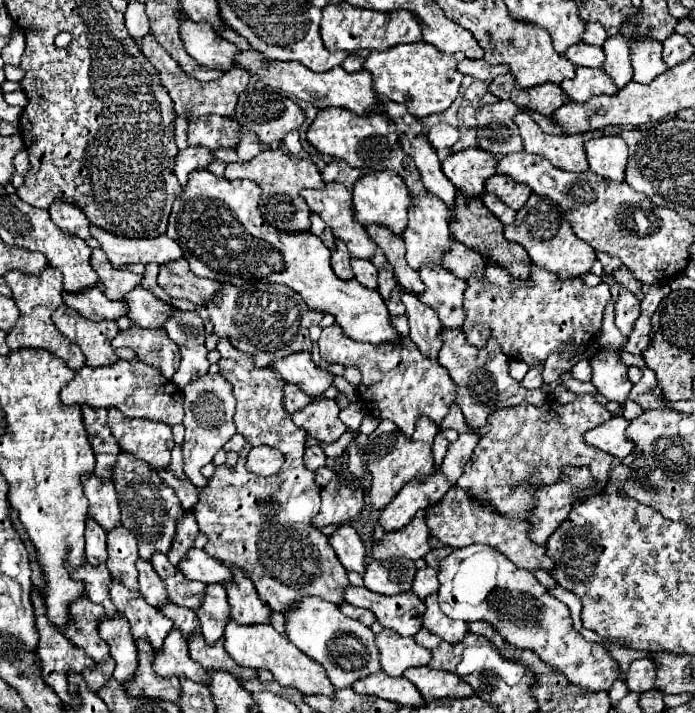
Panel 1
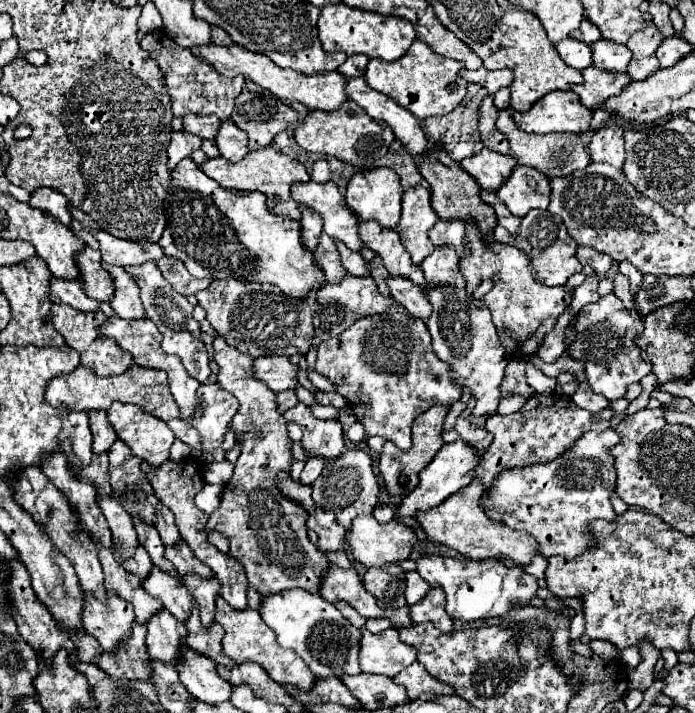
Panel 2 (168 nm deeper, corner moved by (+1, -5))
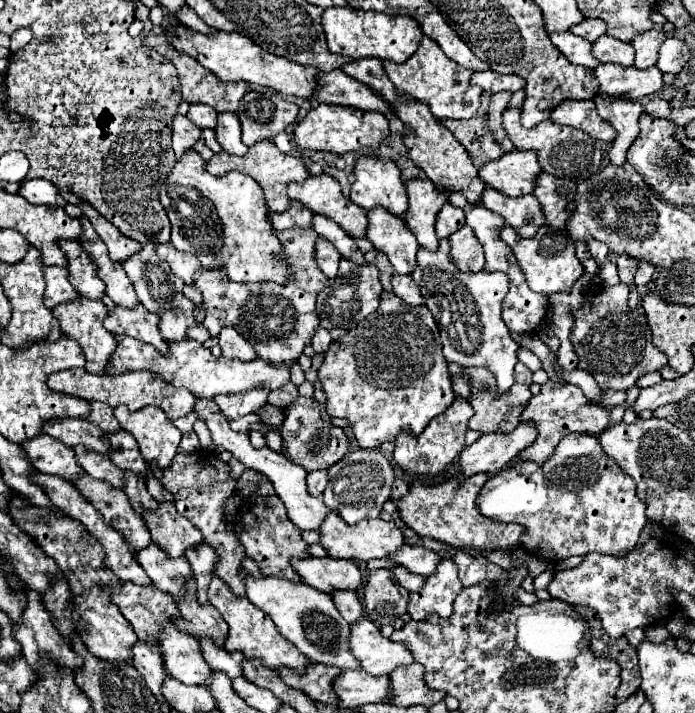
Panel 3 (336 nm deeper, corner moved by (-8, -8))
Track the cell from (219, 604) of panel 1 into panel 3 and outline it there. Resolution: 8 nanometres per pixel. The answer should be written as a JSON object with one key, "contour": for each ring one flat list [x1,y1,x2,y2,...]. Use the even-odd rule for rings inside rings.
{"contour":[[200,544,198,548,192,548,186,552,186,558,192,566,194,572,194,580,198,584,198,602,208,604,208,584,210,578,214,576,214,568,216,568,216,554,208,544]]}

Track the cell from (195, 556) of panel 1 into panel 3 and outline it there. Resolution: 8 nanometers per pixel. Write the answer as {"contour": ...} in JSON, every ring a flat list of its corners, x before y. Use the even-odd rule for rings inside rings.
{"contour":[[160,504,154,514,144,514,152,540,172,558,180,558,188,548,204,544,204,538,192,522,178,514,174,504]]}

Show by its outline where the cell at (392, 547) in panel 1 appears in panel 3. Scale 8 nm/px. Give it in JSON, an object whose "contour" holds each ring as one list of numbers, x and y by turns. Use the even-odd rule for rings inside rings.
{"contour":[[330,512,320,528,320,544,328,550,328,556,332,558,344,558,344,560,356,560,356,562,368,562,368,560,382,560,390,558,404,546,404,536,400,528,394,522,386,522,382,518,366,518,360,524,344,524,342,518,338,518,336,512]]}

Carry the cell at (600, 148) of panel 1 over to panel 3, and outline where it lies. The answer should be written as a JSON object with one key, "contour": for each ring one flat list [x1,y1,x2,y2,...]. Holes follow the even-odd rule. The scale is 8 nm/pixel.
{"contour":[[594,98,598,114,612,124,616,130,616,138,610,142,608,160,614,166,622,166,626,162,626,152,638,136,638,118,642,114,642,104,630,100,614,100,614,98]]}

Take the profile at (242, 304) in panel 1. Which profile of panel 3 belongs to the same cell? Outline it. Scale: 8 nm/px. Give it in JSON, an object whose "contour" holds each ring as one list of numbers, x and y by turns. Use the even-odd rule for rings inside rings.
{"contour":[[284,230,278,238,284,246,284,258,288,258,294,270,286,286,274,282,232,282,222,272,204,268,194,276,194,284,202,292,202,306,206,308,204,326,210,334,218,336,224,326,232,326,252,344,262,360,272,364,296,360,304,352,304,346,312,342,312,336,320,326,316,316,316,296,328,284,328,278,324,278,324,272,316,266,314,246,318,234,314,230]]}

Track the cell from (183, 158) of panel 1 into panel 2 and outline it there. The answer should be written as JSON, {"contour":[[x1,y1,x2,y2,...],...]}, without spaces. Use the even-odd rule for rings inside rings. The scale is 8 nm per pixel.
{"contour":[[173,131,171,133,171,141,167,147,167,155,169,155,169,169,175,169,175,165,185,159,191,157,191,153,195,149,201,147,201,139,197,135,185,133,185,131]]}

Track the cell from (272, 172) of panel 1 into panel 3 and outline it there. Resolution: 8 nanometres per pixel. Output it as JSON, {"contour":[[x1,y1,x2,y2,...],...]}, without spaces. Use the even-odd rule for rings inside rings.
{"contour":[[262,140,262,142,256,142,254,146,250,146,248,154,246,156,232,156,232,154,214,154,208,164,206,164,208,172,214,174,214,176,224,176,232,170,240,170,242,174,248,174,252,176,264,190,264,198,266,198,266,204,272,212,284,212,288,210,290,206,290,198,286,194,288,190,288,184,294,182,294,180,306,180,310,174,308,174,308,168,306,164,300,160,300,158,294,158,294,156,288,156,288,154,282,154,274,142,268,142,268,140]]}

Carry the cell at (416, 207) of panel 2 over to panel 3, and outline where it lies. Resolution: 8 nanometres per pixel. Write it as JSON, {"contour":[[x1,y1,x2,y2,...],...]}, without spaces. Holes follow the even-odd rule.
{"contour":[[412,178,406,182,408,192,408,212,406,226,416,236,418,244,426,250,438,250,438,236,434,230,436,214,444,206,446,198,436,190,436,186,426,178]]}

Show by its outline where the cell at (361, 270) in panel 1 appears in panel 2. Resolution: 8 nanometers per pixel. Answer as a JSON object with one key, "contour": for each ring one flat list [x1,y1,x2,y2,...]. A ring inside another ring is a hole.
{"contour":[[335,239,335,245,337,245,337,249,339,249,341,263,343,263,343,267,347,269,347,273,357,275,357,277,367,275,367,263,365,263,365,259,361,257,361,253,347,249,339,239]]}

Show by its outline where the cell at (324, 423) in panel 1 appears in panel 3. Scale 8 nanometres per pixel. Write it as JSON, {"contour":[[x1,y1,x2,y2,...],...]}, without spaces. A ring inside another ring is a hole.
{"contour":[[302,396,296,398,296,402,292,402,292,406,286,408,286,418,282,424,282,438,284,438,286,456,292,462,304,466,308,472,330,468,350,448,346,432,330,422,324,422,320,418,320,404,314,398,302,398]]}

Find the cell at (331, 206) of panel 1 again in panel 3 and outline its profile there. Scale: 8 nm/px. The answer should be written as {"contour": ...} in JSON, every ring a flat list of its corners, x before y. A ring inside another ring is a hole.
{"contour":[[320,174,320,176,310,176,302,184,292,182,288,186,288,196,308,206,314,214,322,214,334,220,352,238,358,240,366,236,366,224,368,224,366,212,348,198,344,198,340,184,332,176]]}

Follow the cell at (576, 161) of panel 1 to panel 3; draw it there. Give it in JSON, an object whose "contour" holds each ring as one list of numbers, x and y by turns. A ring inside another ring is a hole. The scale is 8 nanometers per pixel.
{"contour":[[506,108,504,130,516,150,534,150,538,154,538,162,542,170,556,178,570,178,572,182,582,182,600,170,602,164,600,142,572,126,558,126,552,120,544,120,540,122,540,126,524,128,520,124,520,108]]}

